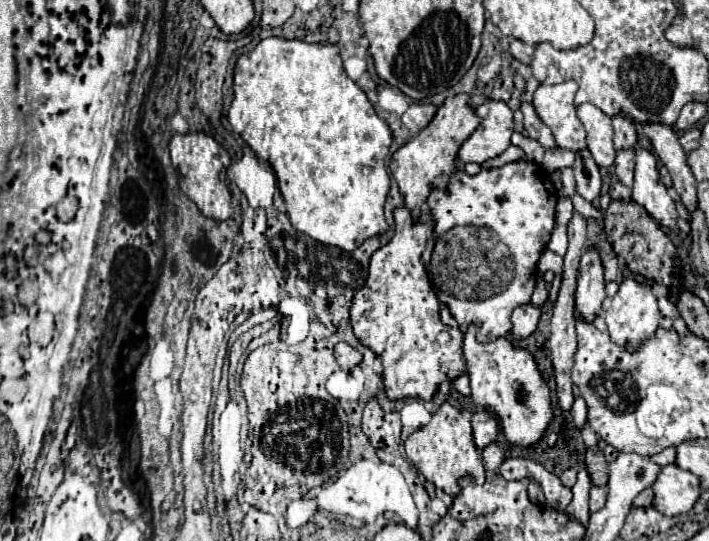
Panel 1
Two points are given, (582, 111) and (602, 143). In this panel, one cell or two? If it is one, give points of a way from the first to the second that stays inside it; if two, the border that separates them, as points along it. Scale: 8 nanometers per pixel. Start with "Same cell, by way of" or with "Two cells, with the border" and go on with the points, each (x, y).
Same cell, by way of (598, 127)

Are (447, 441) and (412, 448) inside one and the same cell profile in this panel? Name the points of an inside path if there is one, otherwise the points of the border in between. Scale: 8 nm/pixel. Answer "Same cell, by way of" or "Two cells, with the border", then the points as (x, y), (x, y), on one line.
Same cell, by way of (433, 455), (416, 444)

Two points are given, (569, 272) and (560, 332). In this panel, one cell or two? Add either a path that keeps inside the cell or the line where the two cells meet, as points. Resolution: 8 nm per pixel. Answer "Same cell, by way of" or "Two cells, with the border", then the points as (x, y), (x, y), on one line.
Same cell, by way of (563, 302)

